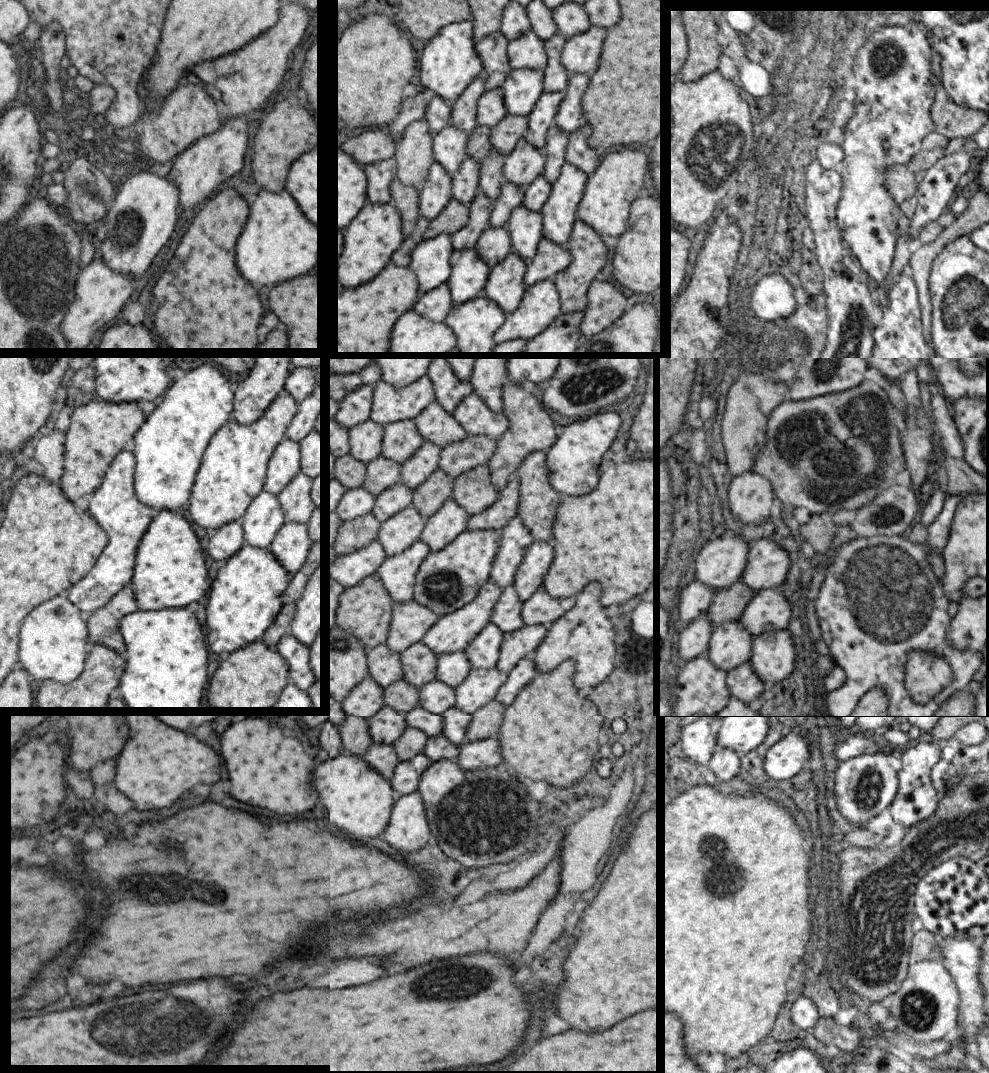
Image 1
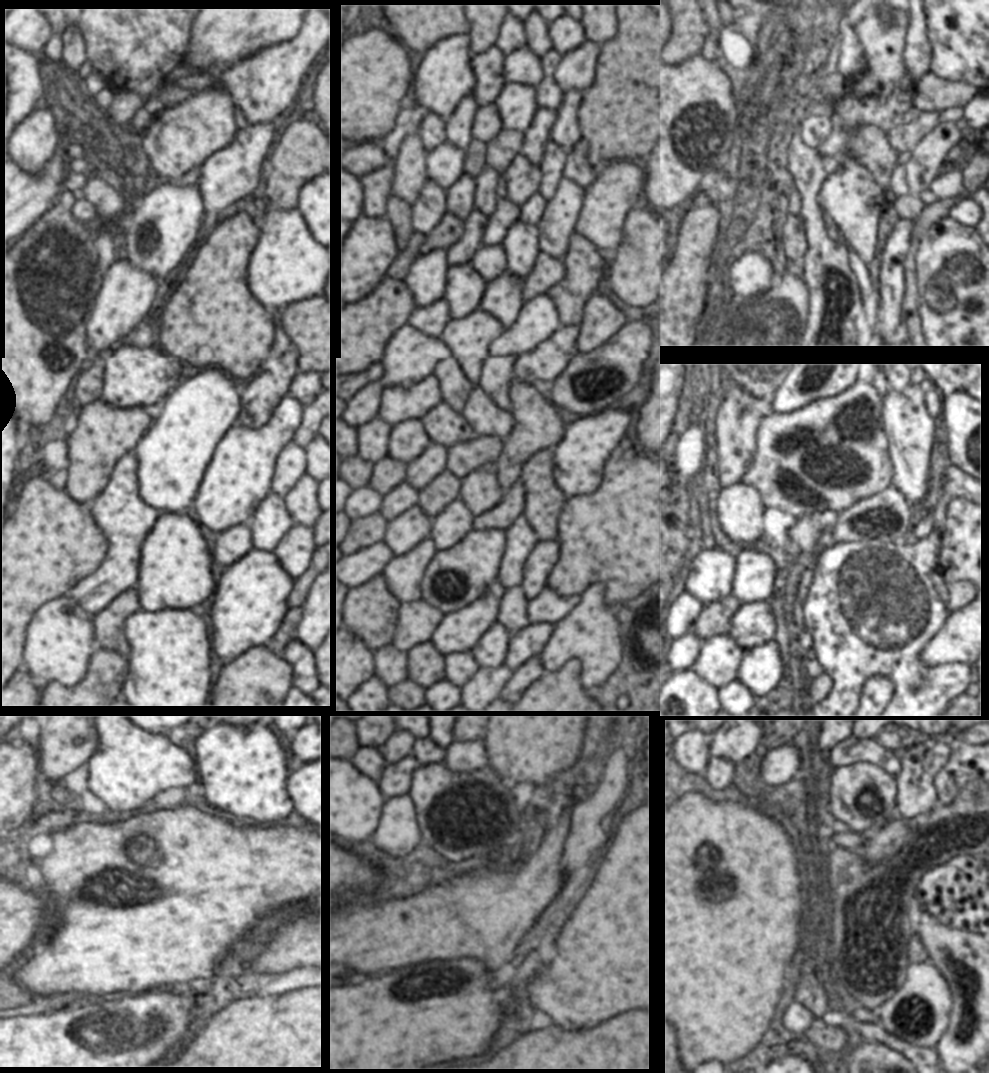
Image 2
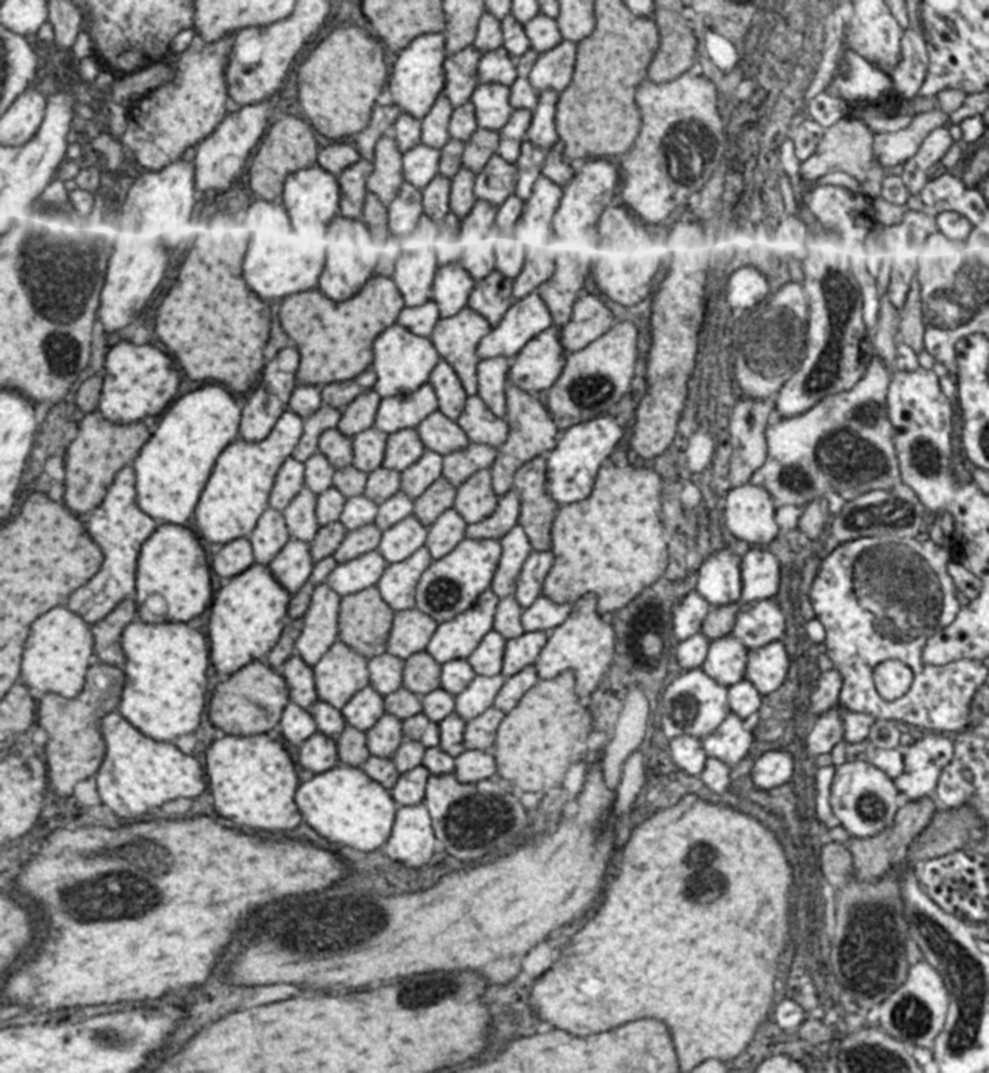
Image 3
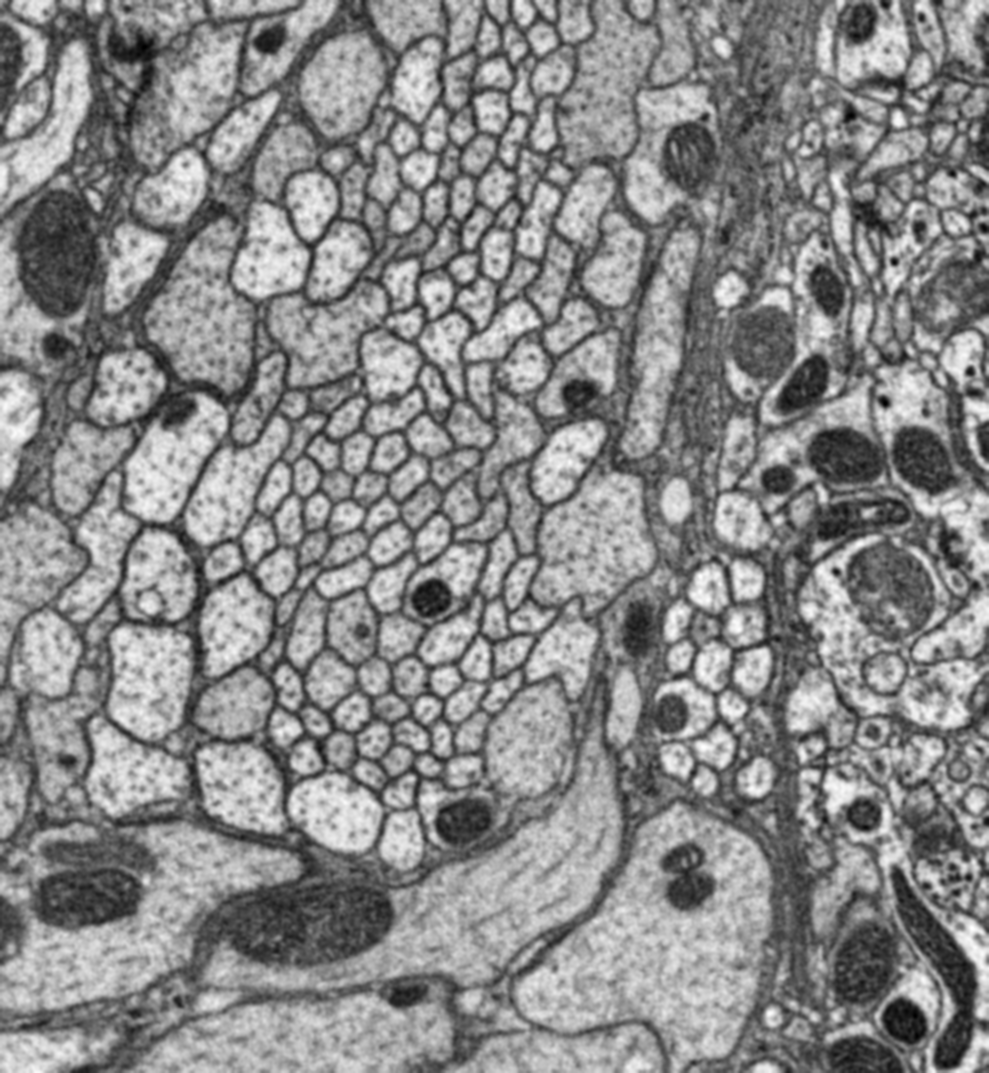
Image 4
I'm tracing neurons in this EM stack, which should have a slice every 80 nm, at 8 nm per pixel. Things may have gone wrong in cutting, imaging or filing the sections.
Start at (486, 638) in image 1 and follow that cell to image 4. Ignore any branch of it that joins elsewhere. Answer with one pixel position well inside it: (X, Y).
(476, 663)

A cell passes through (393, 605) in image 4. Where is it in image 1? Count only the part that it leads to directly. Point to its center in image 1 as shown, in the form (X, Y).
(397, 574)

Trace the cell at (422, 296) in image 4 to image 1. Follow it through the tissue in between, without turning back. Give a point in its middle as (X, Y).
(467, 274)

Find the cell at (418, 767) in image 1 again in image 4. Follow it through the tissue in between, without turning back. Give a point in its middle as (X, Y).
(398, 794)

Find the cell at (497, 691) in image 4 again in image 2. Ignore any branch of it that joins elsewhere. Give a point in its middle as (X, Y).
(532, 670)

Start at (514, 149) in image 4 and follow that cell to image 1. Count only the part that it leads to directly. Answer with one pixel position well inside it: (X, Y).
(541, 118)

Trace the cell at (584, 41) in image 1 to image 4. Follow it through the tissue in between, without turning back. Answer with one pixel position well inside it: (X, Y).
(552, 74)

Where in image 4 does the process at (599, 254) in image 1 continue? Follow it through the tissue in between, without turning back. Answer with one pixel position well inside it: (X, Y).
(546, 293)

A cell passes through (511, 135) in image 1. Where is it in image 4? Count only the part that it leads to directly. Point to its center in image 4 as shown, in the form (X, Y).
(475, 157)

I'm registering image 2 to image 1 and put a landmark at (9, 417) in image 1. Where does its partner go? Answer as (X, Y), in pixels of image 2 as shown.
(21, 416)

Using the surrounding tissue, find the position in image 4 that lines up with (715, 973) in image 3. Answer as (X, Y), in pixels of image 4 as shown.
(709, 973)

